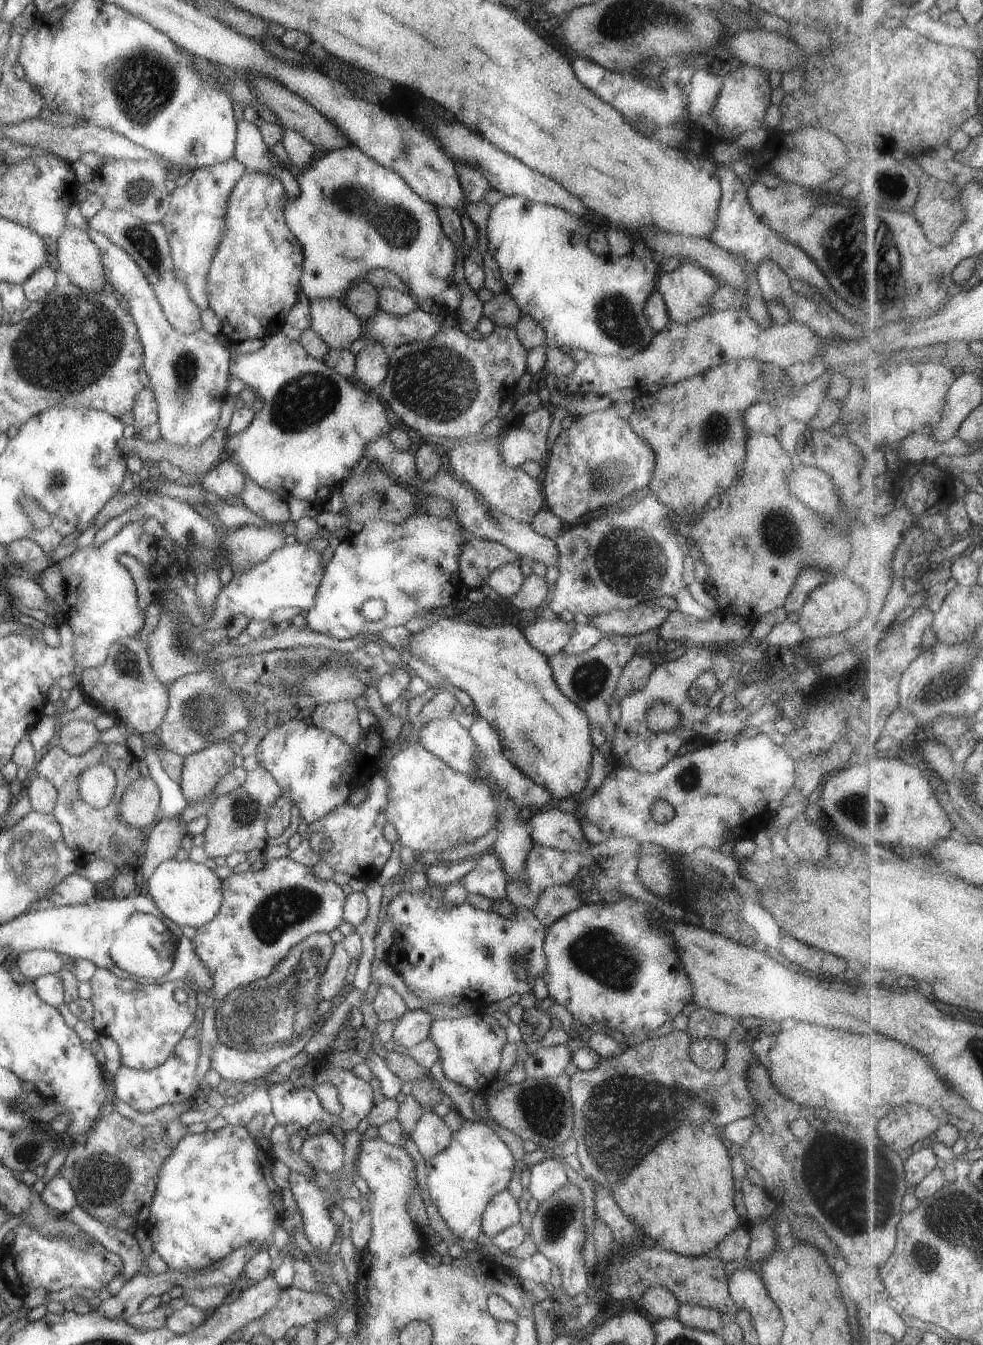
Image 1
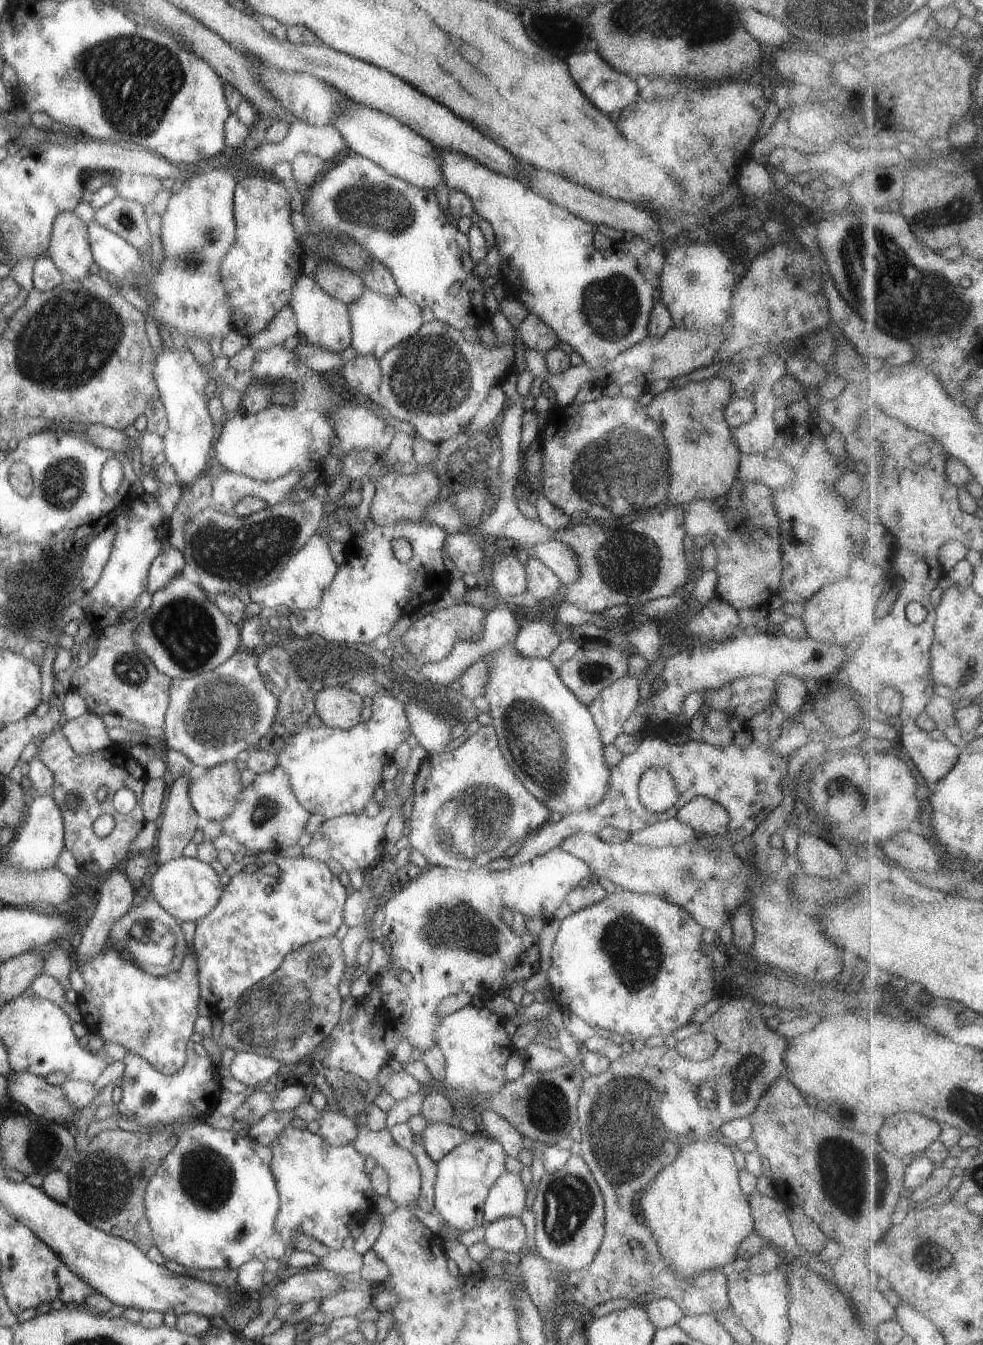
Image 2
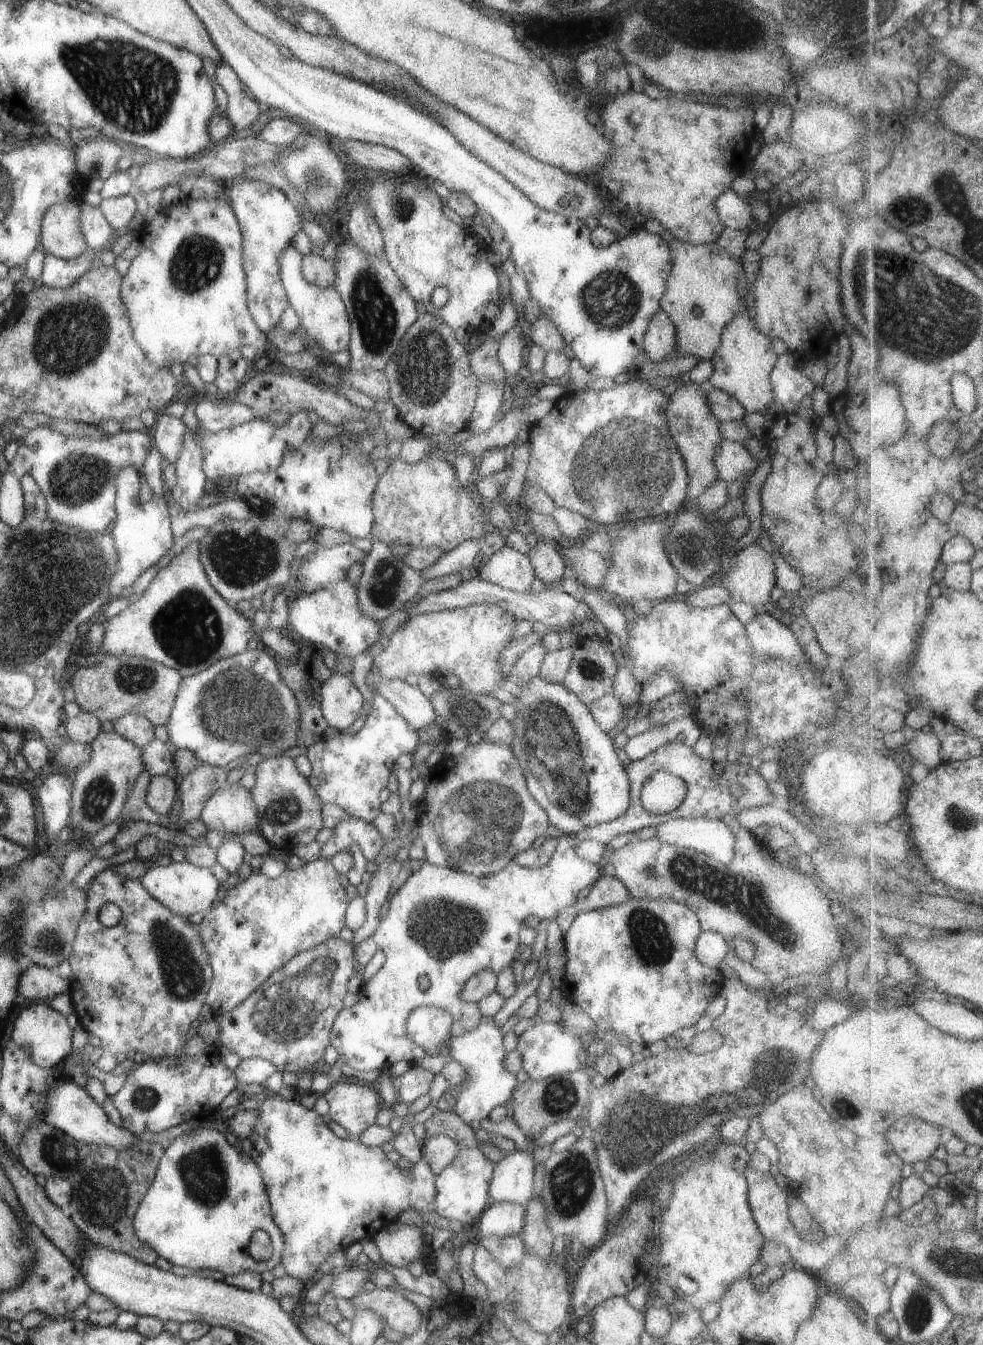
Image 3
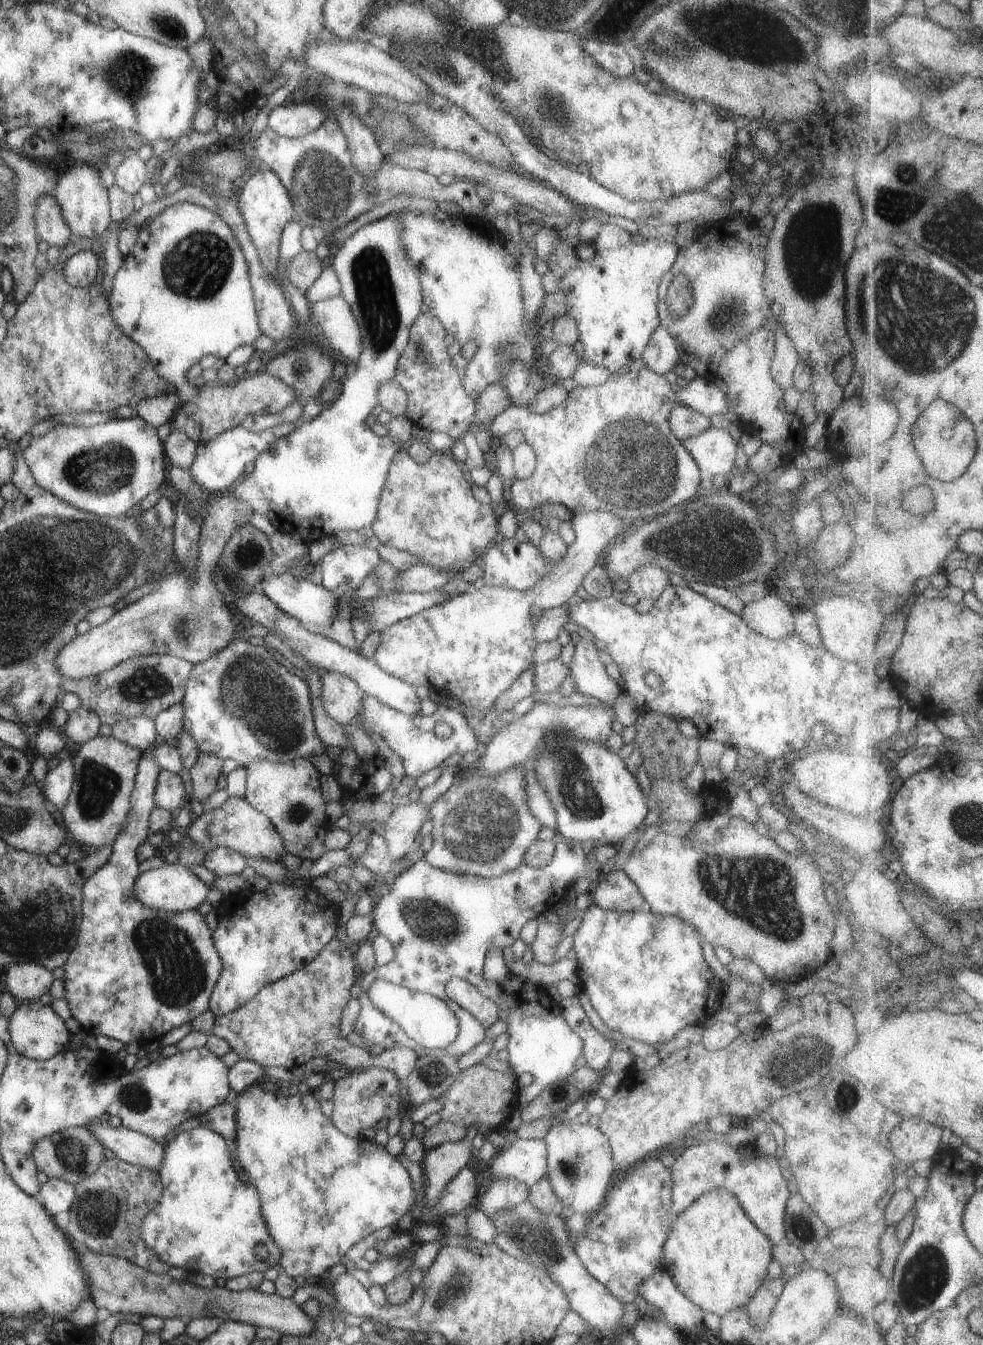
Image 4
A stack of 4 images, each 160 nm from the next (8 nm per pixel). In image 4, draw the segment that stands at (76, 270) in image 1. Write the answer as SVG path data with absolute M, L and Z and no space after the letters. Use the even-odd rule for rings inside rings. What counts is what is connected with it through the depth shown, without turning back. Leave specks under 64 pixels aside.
M41 194L33 207L35 235L38 241L46 242L49 247L63 247L74 239L52 195Z

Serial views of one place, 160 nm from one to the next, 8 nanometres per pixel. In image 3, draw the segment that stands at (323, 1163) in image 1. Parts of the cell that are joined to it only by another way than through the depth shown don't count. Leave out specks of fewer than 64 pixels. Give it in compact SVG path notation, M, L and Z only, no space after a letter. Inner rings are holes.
M341 1079L331 1083L322 1097L329 1107L326 1120L339 1124L353 1137L374 1124L379 1110L379 1097L370 1083Z

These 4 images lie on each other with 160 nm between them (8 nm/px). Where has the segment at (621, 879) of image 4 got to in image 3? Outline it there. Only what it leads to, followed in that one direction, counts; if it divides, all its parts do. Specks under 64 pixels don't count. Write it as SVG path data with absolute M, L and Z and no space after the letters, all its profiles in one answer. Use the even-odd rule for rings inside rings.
M601 871L598 879L592 884L585 898L579 898L573 904L561 909L561 918L557 918L560 930L565 930L581 911L605 908L625 902L630 894L625 885L619 882L610 872Z

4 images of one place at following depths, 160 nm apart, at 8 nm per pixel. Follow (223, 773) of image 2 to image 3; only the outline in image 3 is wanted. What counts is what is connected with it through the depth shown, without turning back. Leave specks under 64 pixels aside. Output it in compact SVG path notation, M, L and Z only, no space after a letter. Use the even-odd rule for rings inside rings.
M237 783L224 784L203 803L199 820L220 835L257 834L258 814L248 790Z

